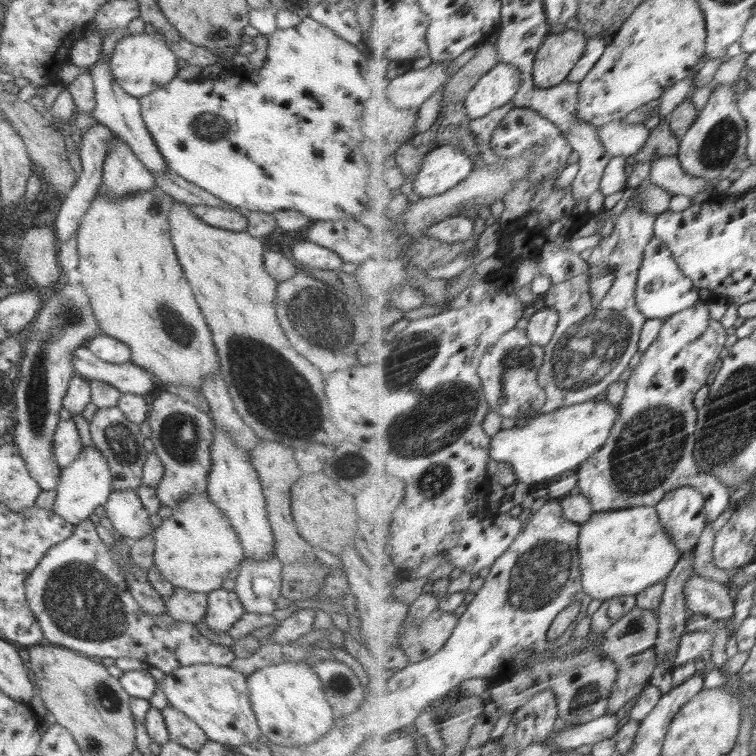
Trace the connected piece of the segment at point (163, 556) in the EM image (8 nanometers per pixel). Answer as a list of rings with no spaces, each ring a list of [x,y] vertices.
[[[208,492],[189,496],[173,510],[172,516],[158,519],[151,535],[155,544],[154,568],[174,588],[208,594],[219,589],[230,572],[243,563],[244,549],[238,535],[228,517],[210,502]]]

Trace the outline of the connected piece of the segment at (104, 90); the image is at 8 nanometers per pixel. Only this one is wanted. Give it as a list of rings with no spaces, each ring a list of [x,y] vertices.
[[[101,52],[101,57],[98,61],[96,61],[89,70],[91,74],[94,89],[95,89],[95,107],[91,112],[94,120],[97,120],[98,123],[104,124],[107,126],[111,132],[117,137],[122,139],[132,152],[136,155],[136,158],[142,162],[142,164],[152,173],[152,174],[165,174],[167,170],[169,170],[169,166],[166,164],[164,157],[161,156],[160,151],[157,149],[156,143],[153,141],[153,138],[150,136],[146,125],[144,124],[143,118],[141,117],[141,106],[139,100],[127,94],[116,84],[116,79],[112,76],[112,73],[109,69],[108,58],[106,58],[106,62],[102,57],[103,52]]]

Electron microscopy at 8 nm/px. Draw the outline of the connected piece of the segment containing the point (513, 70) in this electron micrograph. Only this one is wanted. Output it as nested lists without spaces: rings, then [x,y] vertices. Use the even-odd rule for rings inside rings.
[[[497,64],[468,95],[467,110],[473,120],[512,103],[524,82],[523,72],[515,64]]]

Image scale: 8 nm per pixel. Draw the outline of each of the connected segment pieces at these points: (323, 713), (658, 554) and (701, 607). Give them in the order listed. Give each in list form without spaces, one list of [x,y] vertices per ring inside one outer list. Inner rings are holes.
[[[304,662],[270,665],[247,677],[249,699],[262,734],[277,745],[307,745],[322,738],[335,718],[325,697],[321,678]]]
[[[657,506],[595,513],[582,526],[580,550],[584,589],[594,599],[638,595],[668,580],[684,556],[672,535],[665,529]]]
[[[700,574],[690,578],[685,589],[687,606],[694,614],[706,614],[714,618],[730,620],[736,614],[736,603],[726,584],[713,582]]]

